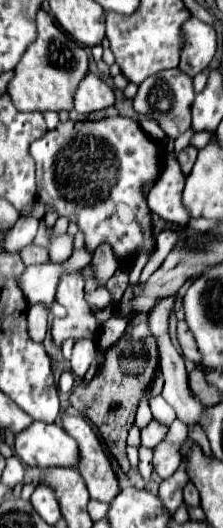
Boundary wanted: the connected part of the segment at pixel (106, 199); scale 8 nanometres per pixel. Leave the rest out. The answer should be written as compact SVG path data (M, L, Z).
M104 117L104 119L98 119L98 121L64 121L64 123L58 123L56 129L52 131L46 131L38 141L34 141L30 145L30 155L36 163L36 195L38 195L38 201L46 207L46 211L58 211L58 217L66 217L70 223L76 223L78 229L84 233L84 241L86 241L86 251L94 253L102 243L108 243L114 251L114 257L120 265L130 265L134 261L136 255L140 253L146 253L148 257L154 253L156 249L156 237L154 237L154 225L152 225L152 211L150 207L146 205L146 197L144 197L144 185L148 183L154 183L154 179L160 177L162 173L162 163L164 163L164 157L166 157L166 149L162 145L162 141L154 141L152 137L148 137L140 125L130 119L130 117Z

